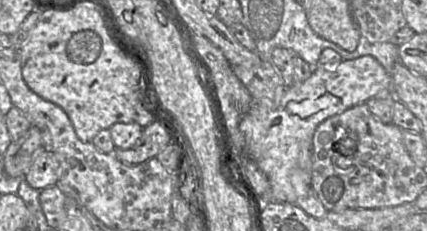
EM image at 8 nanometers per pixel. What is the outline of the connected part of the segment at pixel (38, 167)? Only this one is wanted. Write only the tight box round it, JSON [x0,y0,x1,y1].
[24,150,59,190]

